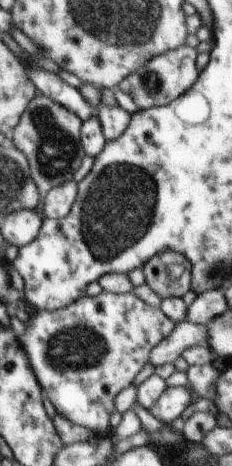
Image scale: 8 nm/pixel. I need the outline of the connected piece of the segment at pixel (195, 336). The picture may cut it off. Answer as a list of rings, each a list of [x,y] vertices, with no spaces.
[[[181,321],[176,324],[173,332],[165,340],[151,350],[148,363],[155,367],[165,363],[173,364],[184,350],[193,345],[206,344],[207,337],[207,325]]]

